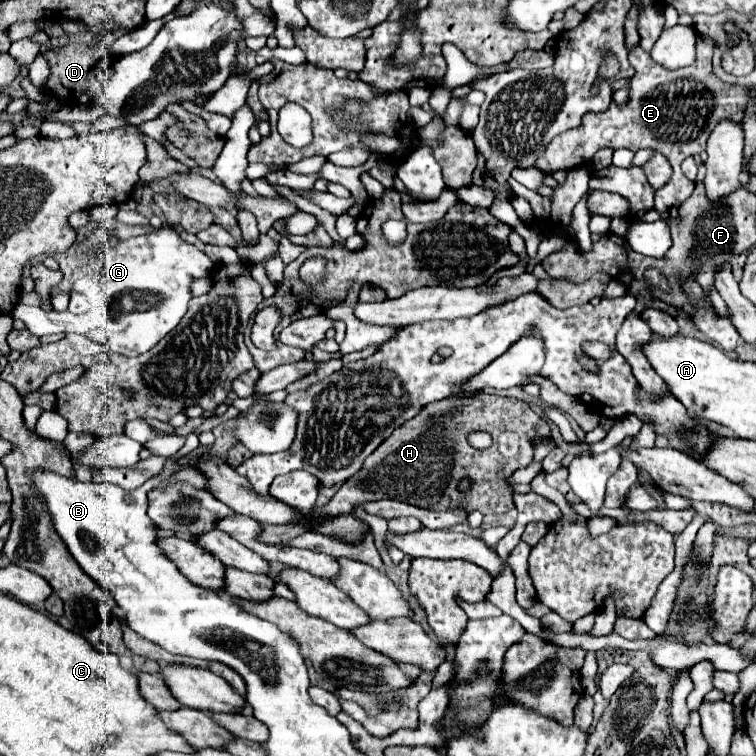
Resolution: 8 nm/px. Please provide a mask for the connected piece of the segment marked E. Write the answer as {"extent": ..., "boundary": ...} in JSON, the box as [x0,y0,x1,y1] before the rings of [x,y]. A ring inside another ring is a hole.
{"extent":[536,34,748,220],"boundary":[[[699,34],[696,42],[696,62],[688,68],[666,70],[656,64],[650,54],[644,52],[640,46],[634,48],[634,52],[630,54],[630,62],[636,70],[636,74],[632,76],[632,102],[628,102],[628,106],[624,108],[612,104],[606,112],[584,114],[582,124],[578,128],[562,132],[550,142],[546,152],[538,158],[536,166],[548,174],[554,174],[558,170],[586,166],[602,148],[628,148],[634,152],[640,148],[654,148],[656,152],[664,154],[674,168],[672,180],[664,188],[656,190],[654,208],[662,214],[664,220],[676,218],[678,206],[694,190],[694,182],[690,182],[680,172],[682,160],[704,152],[708,134],[722,118],[730,118],[734,122],[742,120],[744,106],[748,102],[748,90],[738,84],[724,84],[720,78],[714,76],[712,39]]]}

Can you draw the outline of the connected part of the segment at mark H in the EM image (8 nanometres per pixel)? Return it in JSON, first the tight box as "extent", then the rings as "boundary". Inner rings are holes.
{"extent":[262,392,550,542],"boundary":[[[478,392],[478,396],[448,396],[440,402],[434,404],[426,404],[426,408],[422,408],[422,412],[418,412],[418,416],[414,416],[414,420],[408,420],[402,428],[398,428],[398,432],[392,432],[390,438],[386,438],[368,458],[366,458],[366,466],[362,466],[362,472],[356,472],[350,480],[346,480],[340,490],[334,494],[334,498],[322,506],[322,508],[314,508],[308,516],[304,516],[298,522],[290,522],[290,524],[268,524],[264,526],[264,534],[262,540],[264,542],[288,542],[296,536],[302,536],[310,530],[314,530],[316,522],[326,520],[326,518],[336,518],[336,516],[346,516],[354,512],[354,506],[362,506],[368,502],[376,502],[382,498],[392,498],[398,502],[408,502],[420,508],[432,508],[432,510],[450,510],[450,508],[464,508],[466,512],[472,510],[480,510],[482,514],[504,514],[508,510],[514,510],[514,500],[512,500],[512,488],[508,488],[506,478],[518,470],[518,468],[526,468],[532,462],[532,446],[528,444],[534,436],[550,436],[550,424],[546,420],[542,420],[526,402],[516,400],[516,398],[502,398],[502,396],[494,396],[494,394],[486,394],[486,392]],[[472,432],[488,432],[494,440],[494,444],[490,448],[478,450],[472,448],[468,444],[468,434]],[[500,444],[506,446],[508,450],[500,450]],[[462,478],[470,478],[474,480],[474,486],[468,494],[460,494],[458,492],[458,482]]]}

